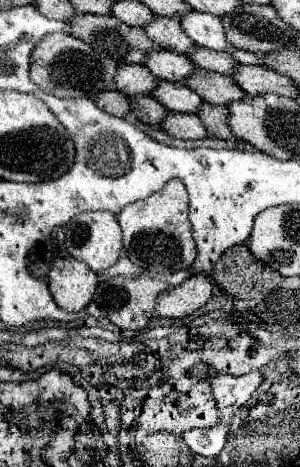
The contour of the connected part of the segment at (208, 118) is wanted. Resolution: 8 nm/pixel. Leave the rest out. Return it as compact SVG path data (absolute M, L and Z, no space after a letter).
M201 103L197 109L197 117L203 121L207 133L211 137L227 139L227 141L237 141L235 135L227 127L227 107L221 105L211 105L211 103Z

